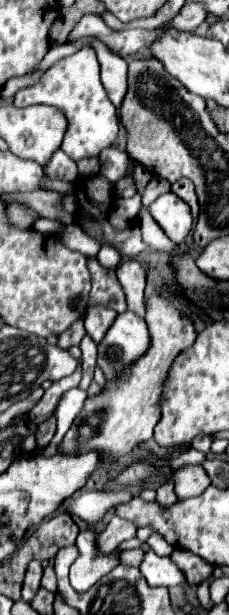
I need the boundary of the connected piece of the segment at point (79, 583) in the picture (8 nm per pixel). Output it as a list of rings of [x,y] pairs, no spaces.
[[[85,528],[83,532],[79,532],[77,542],[75,542],[75,546],[79,550],[79,556],[71,564],[69,578],[71,578],[71,586],[77,592],[85,592],[99,578],[103,578],[107,572],[111,572],[119,564],[115,554],[99,554],[97,552],[95,536],[97,536],[97,532]]]

